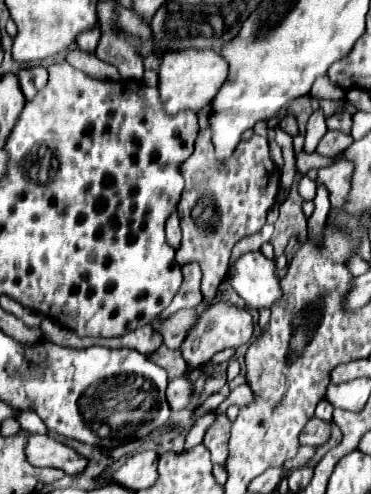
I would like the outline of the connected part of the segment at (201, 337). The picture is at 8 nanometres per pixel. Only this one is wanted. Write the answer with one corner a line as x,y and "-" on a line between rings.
212,302
196,320
196,324
188,330
180,350
182,358
190,368
196,368
202,362
208,362
216,352
226,350
230,346
244,346
252,338
252,316
246,308
236,308
230,302

